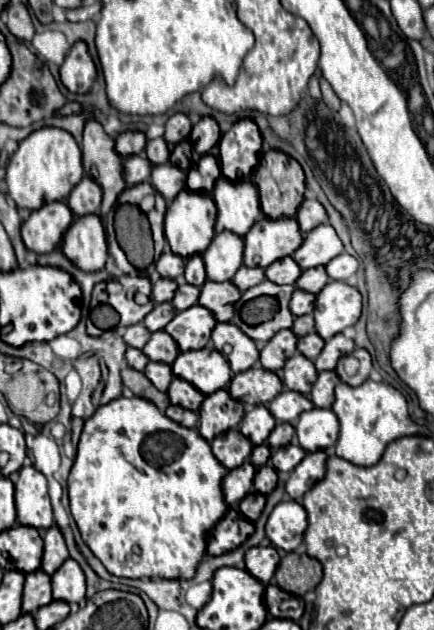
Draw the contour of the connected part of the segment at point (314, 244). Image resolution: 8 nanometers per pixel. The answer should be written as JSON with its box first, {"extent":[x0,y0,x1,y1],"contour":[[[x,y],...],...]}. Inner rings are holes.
{"extent":[292,223,344,269],"contour":[[[322,223],[306,233],[302,247],[292,255],[302,269],[326,265],[330,259],[344,253],[344,245],[330,223]]]}

